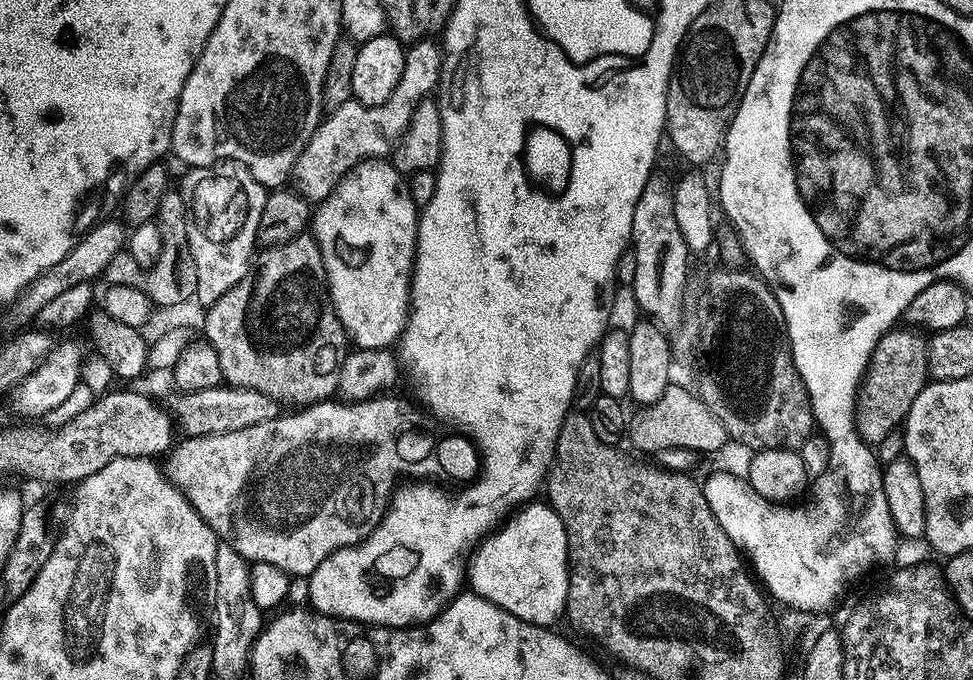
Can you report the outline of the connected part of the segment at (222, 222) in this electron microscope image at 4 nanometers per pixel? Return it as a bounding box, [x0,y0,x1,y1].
[178,162,268,310]

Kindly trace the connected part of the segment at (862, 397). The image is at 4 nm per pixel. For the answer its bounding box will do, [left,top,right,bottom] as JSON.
[856,326,930,446]

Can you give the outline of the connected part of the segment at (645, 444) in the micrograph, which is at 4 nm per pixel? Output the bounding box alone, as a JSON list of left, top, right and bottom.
[630,383,729,452]

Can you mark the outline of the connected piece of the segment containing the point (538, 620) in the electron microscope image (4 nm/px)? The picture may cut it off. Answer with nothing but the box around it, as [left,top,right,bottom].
[466,503,568,628]

